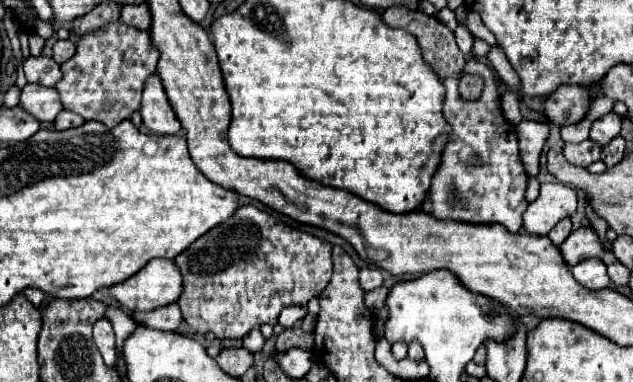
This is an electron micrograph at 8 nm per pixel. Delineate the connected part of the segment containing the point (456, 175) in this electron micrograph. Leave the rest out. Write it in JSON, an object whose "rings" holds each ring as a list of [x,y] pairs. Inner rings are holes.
{"rings":[[[468,61],[464,73],[484,77],[484,91],[478,101],[462,101],[458,93],[458,77],[446,77],[444,115],[452,125],[452,137],[444,149],[442,163],[432,179],[432,191],[422,203],[422,211],[436,219],[458,219],[468,223],[500,223],[512,233],[522,229],[522,215],[528,207],[524,191],[528,175],[518,155],[516,127],[506,121],[500,109],[500,93],[496,73],[482,61]]]}

